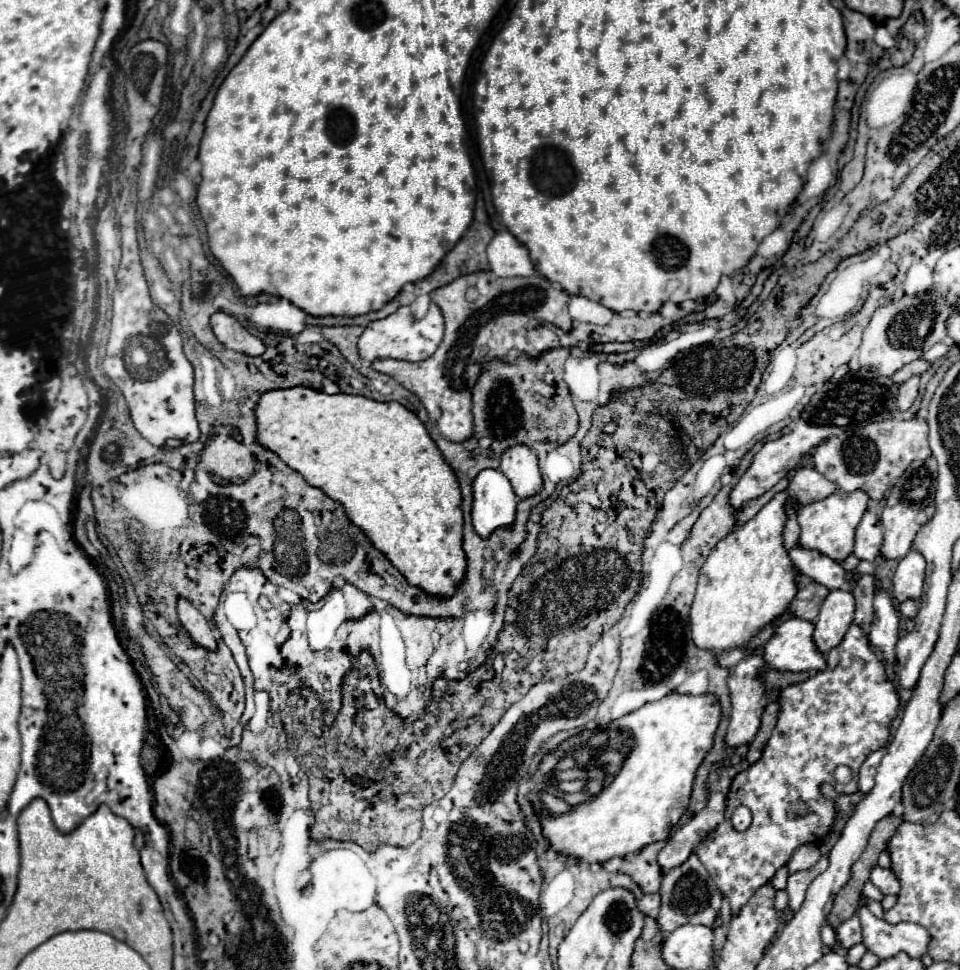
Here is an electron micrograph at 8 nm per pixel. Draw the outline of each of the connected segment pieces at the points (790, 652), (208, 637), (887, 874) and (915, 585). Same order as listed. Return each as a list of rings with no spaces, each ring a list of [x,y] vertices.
[[[799,618],[779,622],[771,640],[765,644],[763,660],[781,672],[817,672],[825,668],[825,658],[813,644],[813,624]]]
[[[183,596],[177,602],[177,614],[179,614],[179,620],[181,620],[183,628],[191,634],[191,638],[197,644],[201,644],[205,648],[215,648],[217,646],[215,634],[211,630],[211,624],[207,622],[207,618]]]
[[[873,868],[871,882],[883,892],[883,894],[899,894],[899,880],[893,876],[891,870],[885,868]]]
[[[911,550],[903,560],[899,560],[895,574],[891,578],[891,592],[893,596],[903,602],[907,598],[919,600],[923,592],[923,580],[925,580],[925,558]]]

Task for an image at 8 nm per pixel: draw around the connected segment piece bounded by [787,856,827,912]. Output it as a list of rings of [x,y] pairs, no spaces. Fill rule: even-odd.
[[[823,856],[815,866],[811,866],[809,870],[801,870],[801,872],[793,872],[787,878],[787,894],[789,894],[789,908],[793,912],[797,912],[797,908],[801,908],[803,898],[805,898],[805,890],[807,886],[813,882],[813,878],[817,874],[821,874],[825,870],[827,858]]]

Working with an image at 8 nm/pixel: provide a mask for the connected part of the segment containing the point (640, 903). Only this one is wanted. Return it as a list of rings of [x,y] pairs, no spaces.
[[[645,894],[641,900],[637,900],[637,908],[643,914],[653,914],[657,910],[657,904],[661,904],[661,898],[657,894]]]

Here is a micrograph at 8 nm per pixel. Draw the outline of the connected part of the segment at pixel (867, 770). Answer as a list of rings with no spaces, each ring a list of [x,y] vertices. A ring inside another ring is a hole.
[[[879,748],[877,752],[873,752],[861,766],[859,770],[859,792],[867,794],[873,788],[873,776],[877,772],[877,764],[881,762],[881,756],[885,756],[885,748]]]

